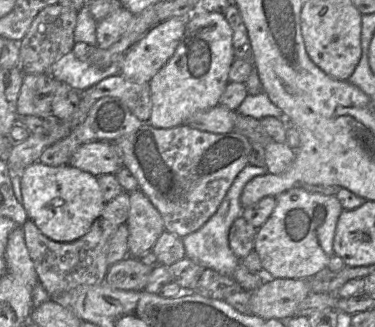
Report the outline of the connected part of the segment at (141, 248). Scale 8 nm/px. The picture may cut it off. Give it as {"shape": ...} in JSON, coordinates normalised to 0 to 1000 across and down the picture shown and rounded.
{"shape":[[[373,581],[344,590],[347,636],[336,679],[344,706],[344,783],[373,792],[403,771],[437,709],[435,670],[395,602]]]}

